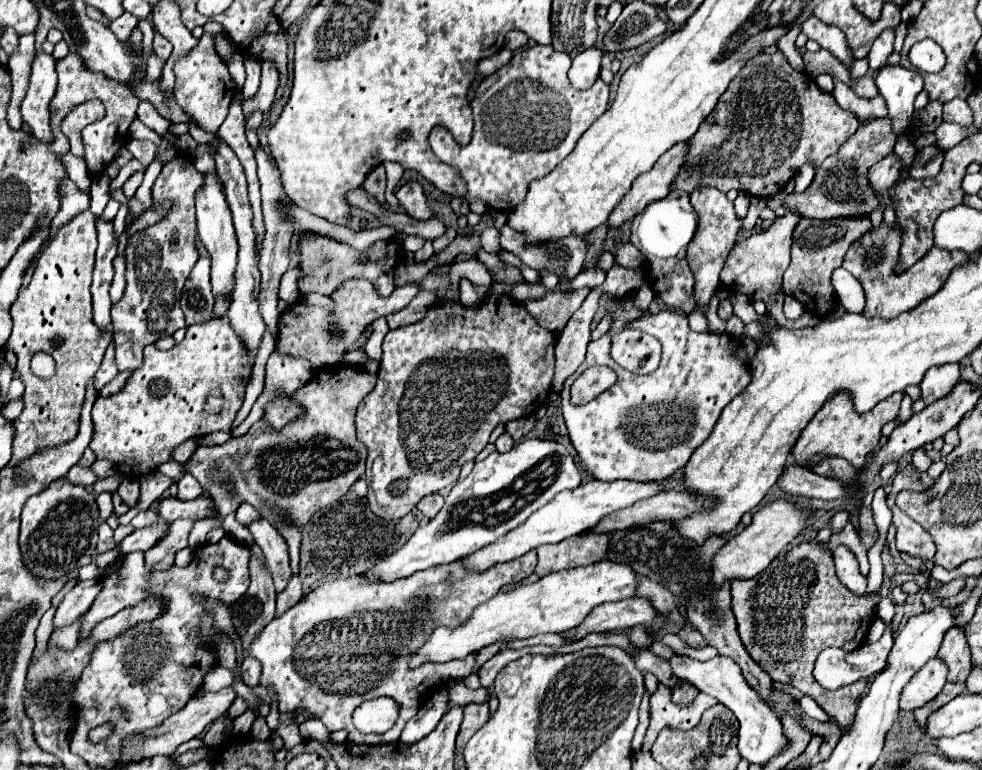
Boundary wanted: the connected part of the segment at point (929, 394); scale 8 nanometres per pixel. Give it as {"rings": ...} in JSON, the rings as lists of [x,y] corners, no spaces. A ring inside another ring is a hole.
{"rings":[[[948,363],[940,367],[932,367],[926,371],[920,389],[922,389],[922,399],[926,405],[938,401],[940,397],[948,395],[950,389],[960,381],[960,365],[958,363]]]}

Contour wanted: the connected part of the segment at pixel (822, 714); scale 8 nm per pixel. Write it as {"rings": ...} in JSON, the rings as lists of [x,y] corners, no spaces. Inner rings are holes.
{"rings":[[[802,697],[802,699],[800,699],[800,705],[802,705],[802,709],[804,709],[812,719],[816,719],[816,721],[830,721],[830,715],[828,715],[812,697]]]}

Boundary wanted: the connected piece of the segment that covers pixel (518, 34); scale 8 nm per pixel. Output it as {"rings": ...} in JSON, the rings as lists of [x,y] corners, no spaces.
{"rings":[[[512,31],[505,37],[504,47],[510,49],[510,51],[516,51],[520,47],[524,47],[528,43],[528,37],[522,33],[522,31]]]}

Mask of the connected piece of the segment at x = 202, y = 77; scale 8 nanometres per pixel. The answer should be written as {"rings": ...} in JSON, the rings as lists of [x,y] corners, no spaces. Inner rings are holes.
{"rings":[[[203,33],[198,45],[188,55],[184,55],[174,63],[174,75],[176,75],[176,85],[174,85],[176,103],[204,129],[218,131],[218,127],[228,115],[228,107],[236,97],[238,87],[232,81],[226,63],[216,53],[212,33]]]}

